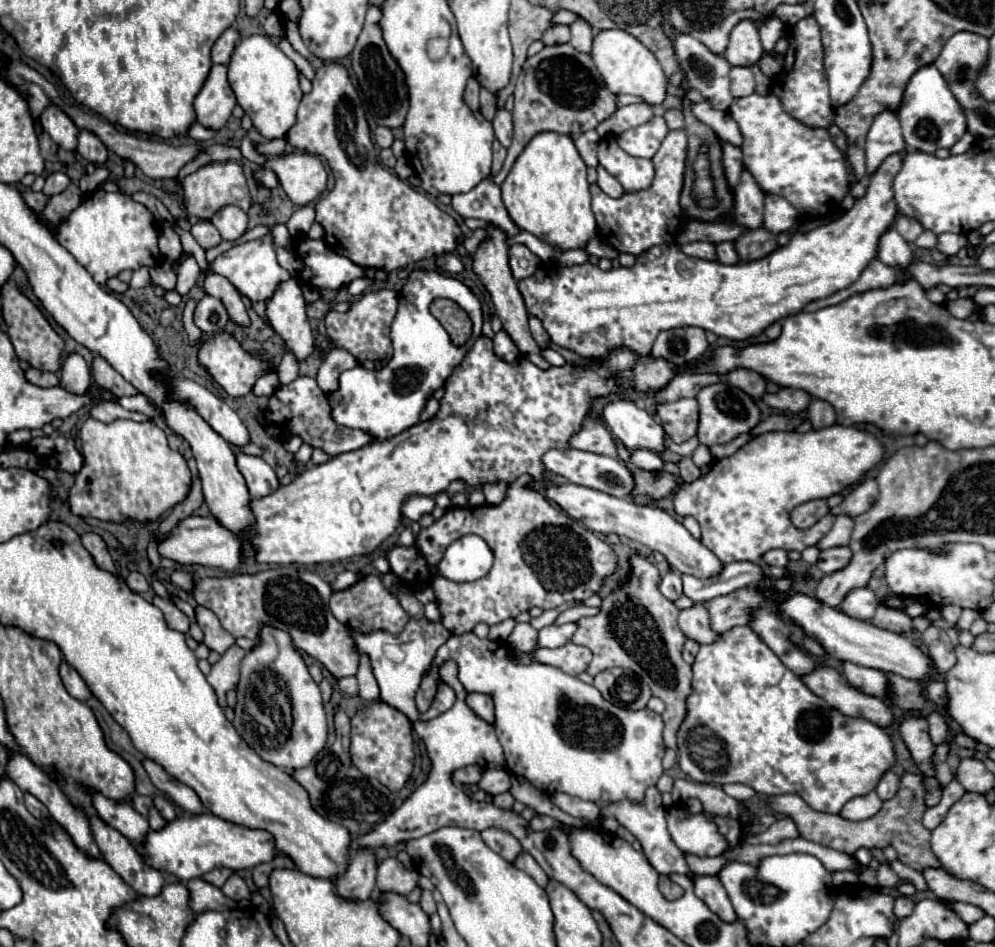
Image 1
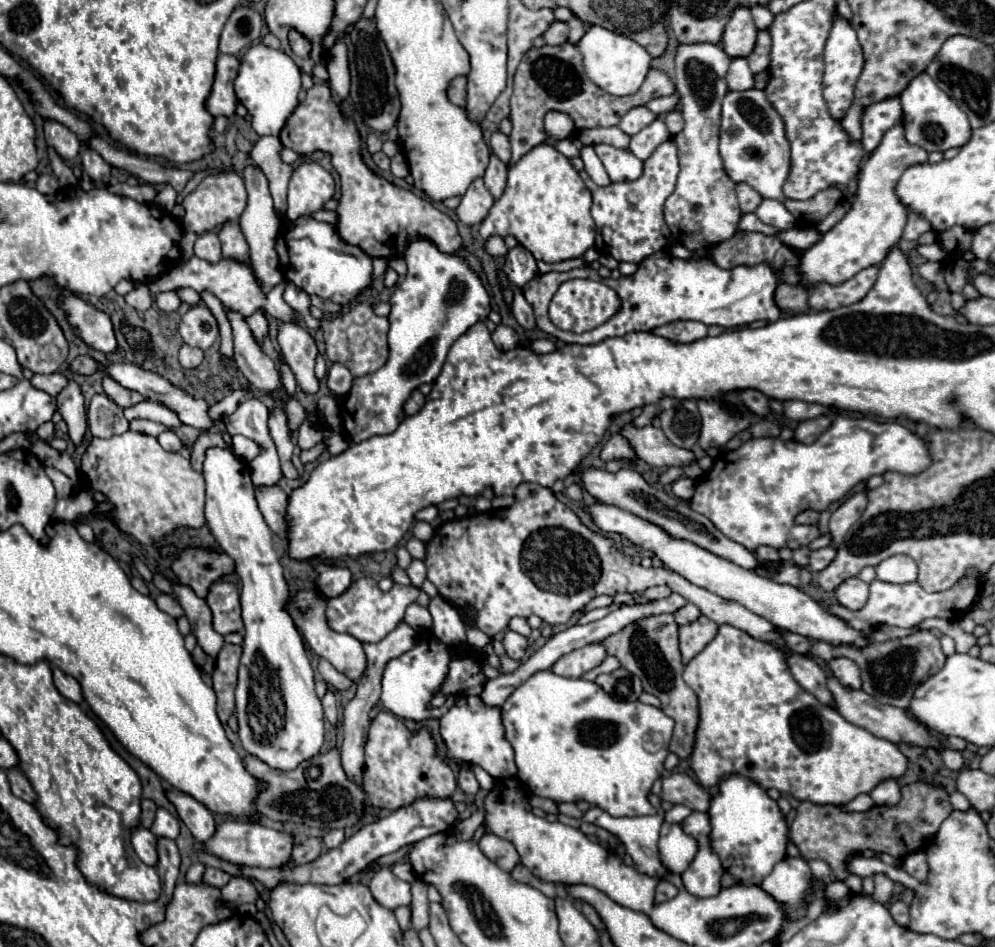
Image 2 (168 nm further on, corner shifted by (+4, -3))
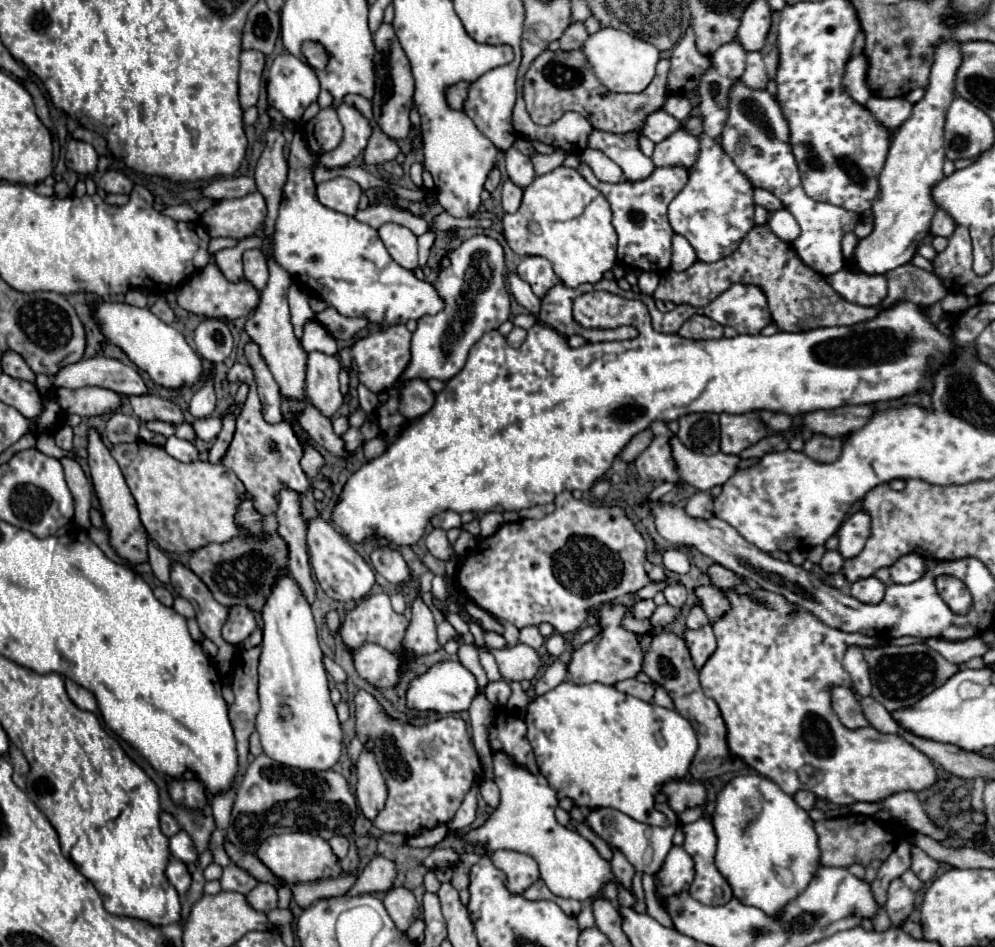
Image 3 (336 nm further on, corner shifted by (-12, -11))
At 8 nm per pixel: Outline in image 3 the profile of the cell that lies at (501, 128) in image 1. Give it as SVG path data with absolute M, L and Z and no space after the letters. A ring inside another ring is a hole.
M516 148L506 150L506 172L508 172L508 178L520 188L526 188L536 178L530 158L520 154Z

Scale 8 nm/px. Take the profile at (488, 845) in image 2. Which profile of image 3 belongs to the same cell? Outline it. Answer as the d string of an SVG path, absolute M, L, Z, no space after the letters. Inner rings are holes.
M496 850L490 854L492 864L504 872L506 882L504 886L512 894L522 894L528 886L532 886L540 874L538 864L528 854L512 852L512 850Z

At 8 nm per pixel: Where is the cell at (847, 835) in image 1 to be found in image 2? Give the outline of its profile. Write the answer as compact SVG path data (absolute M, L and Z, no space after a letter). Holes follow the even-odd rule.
M918 780L918 782L906 784L902 788L902 800L896 806L874 806L868 812L850 812L850 814L846 814L838 806L816 806L812 802L800 802L800 806L796 808L796 818L790 826L790 836L792 836L792 842L800 848L802 856L806 860L812 860L812 858L826 860L830 864L830 868L834 870L834 874L840 880L844 880L848 876L846 858L850 856L850 852L866 850L866 848L870 848L874 852L888 852L890 856L896 858L898 866L902 866L906 856L918 852L918 850L924 850L934 840L940 824L944 822L944 818L950 812L952 812L952 804L950 804L946 788L944 786L934 786L926 780Z

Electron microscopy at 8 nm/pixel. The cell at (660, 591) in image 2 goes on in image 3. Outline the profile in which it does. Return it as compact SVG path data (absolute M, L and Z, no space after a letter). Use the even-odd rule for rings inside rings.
M682 584L668 586L668 588L664 588L664 596L666 596L666 600L668 600L670 606L682 608L684 602L686 602L686 588Z

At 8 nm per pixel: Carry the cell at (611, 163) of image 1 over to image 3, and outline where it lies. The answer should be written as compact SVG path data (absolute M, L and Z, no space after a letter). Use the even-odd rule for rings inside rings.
M592 130L588 136L588 148L604 152L610 160L614 160L628 180L642 180L652 174L654 164L640 152L638 146L640 132L626 134L610 134L602 130Z

